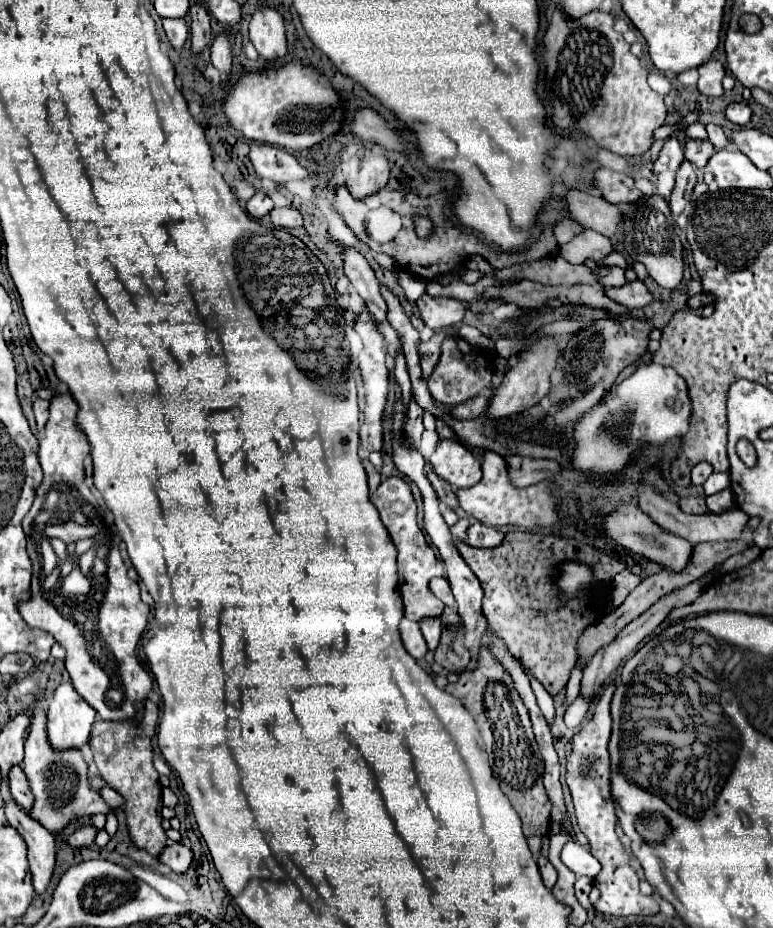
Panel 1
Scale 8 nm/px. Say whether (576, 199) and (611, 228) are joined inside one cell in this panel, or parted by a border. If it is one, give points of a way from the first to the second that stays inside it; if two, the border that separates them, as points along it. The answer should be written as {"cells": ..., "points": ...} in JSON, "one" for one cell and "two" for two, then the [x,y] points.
{"cells":"one","points":[[590,221]]}

